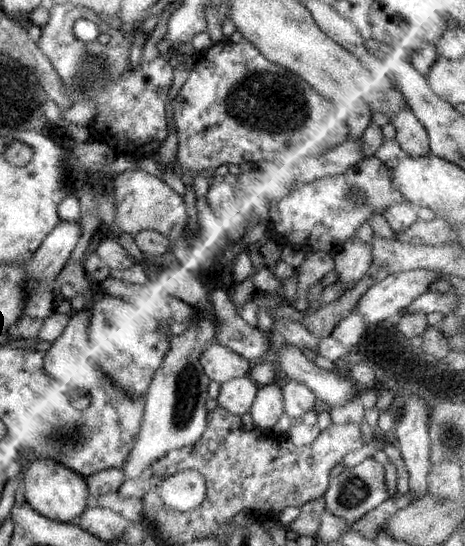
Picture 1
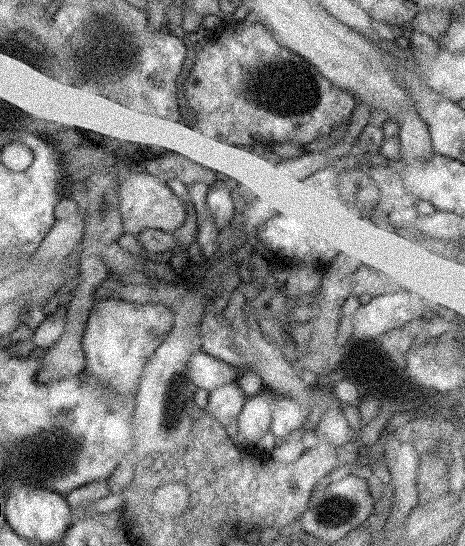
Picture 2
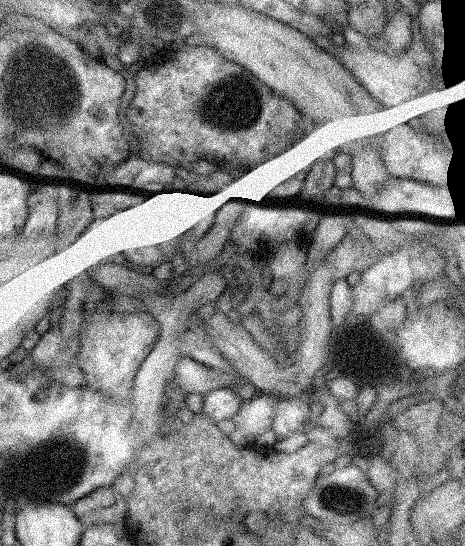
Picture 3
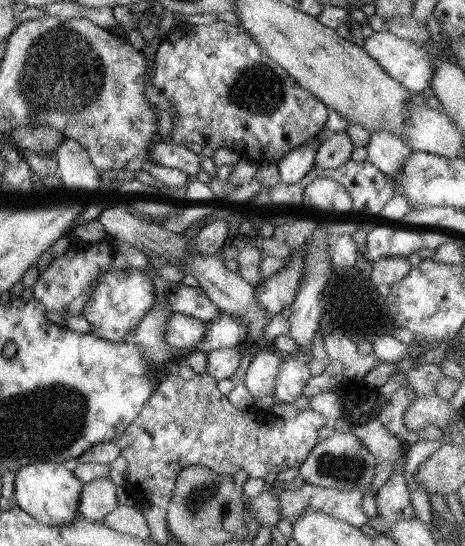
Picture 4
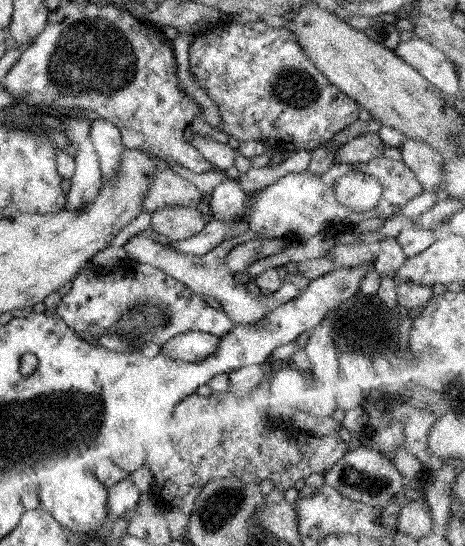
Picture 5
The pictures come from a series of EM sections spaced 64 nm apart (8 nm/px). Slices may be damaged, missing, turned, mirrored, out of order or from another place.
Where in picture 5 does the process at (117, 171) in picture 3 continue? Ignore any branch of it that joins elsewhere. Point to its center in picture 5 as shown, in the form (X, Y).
(222, 157)

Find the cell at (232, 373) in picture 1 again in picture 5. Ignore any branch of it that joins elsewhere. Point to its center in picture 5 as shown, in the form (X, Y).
(193, 346)

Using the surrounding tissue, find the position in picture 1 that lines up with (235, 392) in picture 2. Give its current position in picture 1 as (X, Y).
(248, 381)

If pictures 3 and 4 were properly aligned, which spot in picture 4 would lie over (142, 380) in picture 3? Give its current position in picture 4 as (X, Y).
(143, 336)

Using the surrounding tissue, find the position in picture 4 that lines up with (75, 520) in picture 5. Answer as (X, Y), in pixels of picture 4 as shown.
(52, 517)

